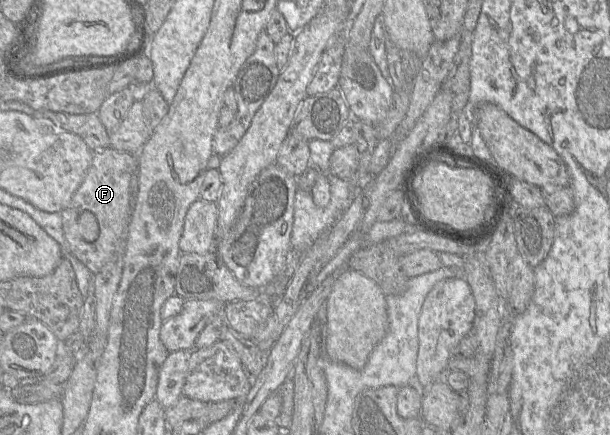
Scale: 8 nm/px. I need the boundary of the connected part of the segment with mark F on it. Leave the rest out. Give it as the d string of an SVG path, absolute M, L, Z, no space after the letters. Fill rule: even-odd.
M112 147L93 151L92 162L84 180L73 194L69 204L60 212L62 228L73 254L92 274L97 274L115 254L123 252L127 225L132 212L131 180L137 172L137 154L117 151ZM84 211L94 214L99 235L93 242L85 241L79 231L78 218Z

